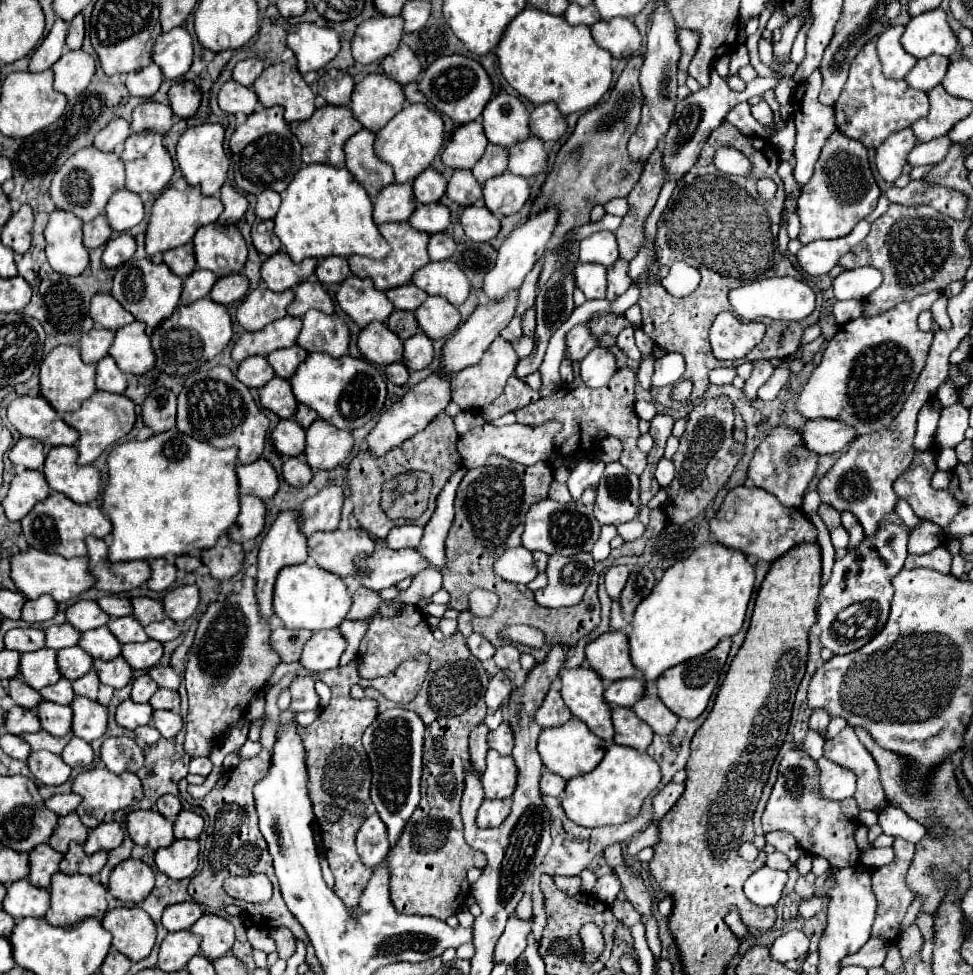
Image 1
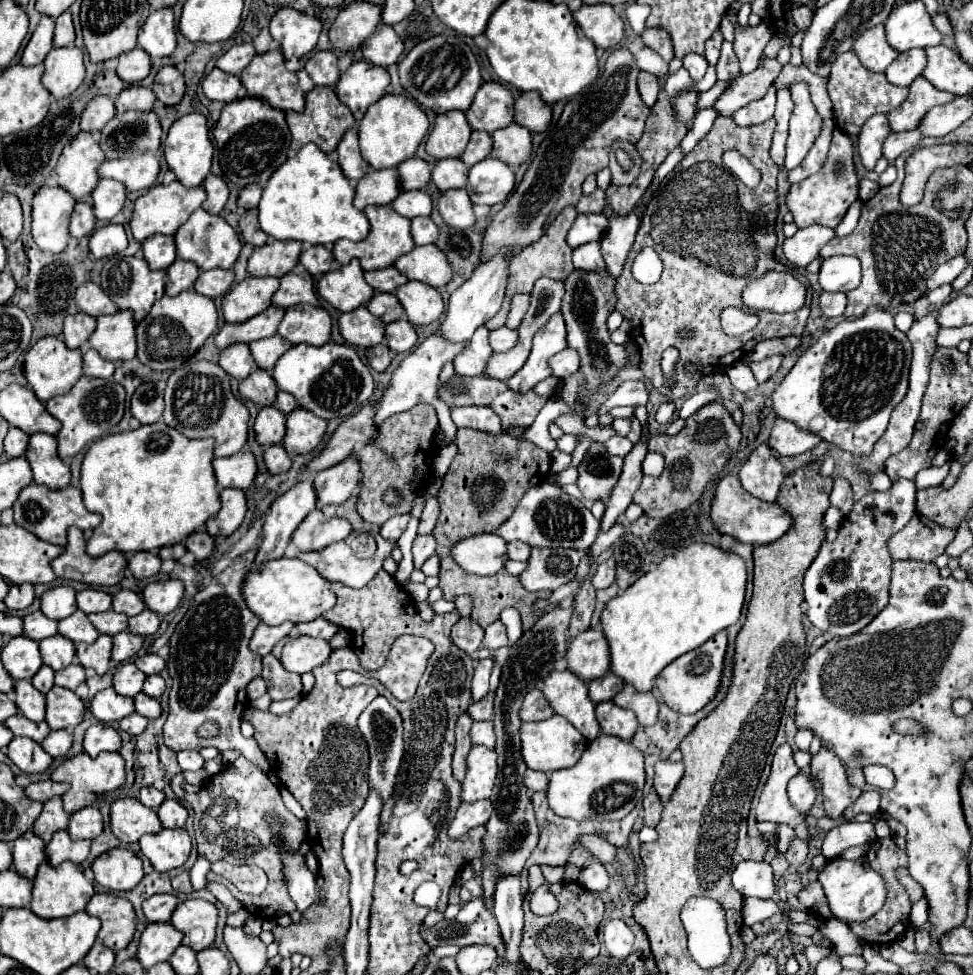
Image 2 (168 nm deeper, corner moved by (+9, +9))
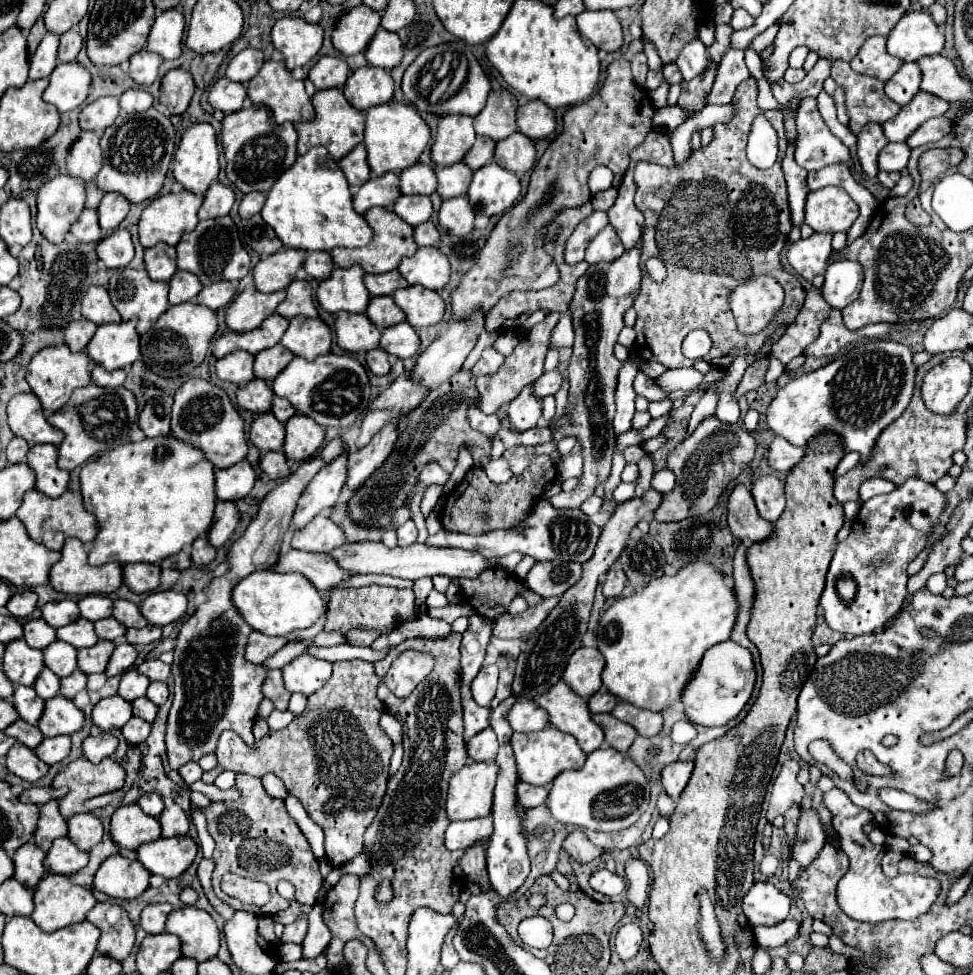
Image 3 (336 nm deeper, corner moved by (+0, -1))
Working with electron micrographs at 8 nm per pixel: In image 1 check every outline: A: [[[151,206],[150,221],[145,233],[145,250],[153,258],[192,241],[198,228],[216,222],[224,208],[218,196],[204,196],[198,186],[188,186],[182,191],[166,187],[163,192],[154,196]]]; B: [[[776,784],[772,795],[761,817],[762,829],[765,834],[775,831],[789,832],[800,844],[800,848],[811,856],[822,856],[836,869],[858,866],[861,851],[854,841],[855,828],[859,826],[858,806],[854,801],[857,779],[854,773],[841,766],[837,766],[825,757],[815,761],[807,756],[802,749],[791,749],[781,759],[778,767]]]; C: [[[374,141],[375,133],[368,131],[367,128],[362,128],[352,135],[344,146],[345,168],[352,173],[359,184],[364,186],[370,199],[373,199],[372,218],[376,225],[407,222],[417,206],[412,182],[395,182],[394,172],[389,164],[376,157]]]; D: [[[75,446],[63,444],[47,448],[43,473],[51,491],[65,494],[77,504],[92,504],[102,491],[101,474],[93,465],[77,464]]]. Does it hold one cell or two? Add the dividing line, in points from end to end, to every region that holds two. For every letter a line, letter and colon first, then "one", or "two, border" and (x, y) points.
A: one
B: two, border (817, 761), (816, 764), (819, 772), (818, 792), (825, 799), (831, 800), (852, 797)
C: two, border (394, 182), (385, 185), (373, 198)
D: one

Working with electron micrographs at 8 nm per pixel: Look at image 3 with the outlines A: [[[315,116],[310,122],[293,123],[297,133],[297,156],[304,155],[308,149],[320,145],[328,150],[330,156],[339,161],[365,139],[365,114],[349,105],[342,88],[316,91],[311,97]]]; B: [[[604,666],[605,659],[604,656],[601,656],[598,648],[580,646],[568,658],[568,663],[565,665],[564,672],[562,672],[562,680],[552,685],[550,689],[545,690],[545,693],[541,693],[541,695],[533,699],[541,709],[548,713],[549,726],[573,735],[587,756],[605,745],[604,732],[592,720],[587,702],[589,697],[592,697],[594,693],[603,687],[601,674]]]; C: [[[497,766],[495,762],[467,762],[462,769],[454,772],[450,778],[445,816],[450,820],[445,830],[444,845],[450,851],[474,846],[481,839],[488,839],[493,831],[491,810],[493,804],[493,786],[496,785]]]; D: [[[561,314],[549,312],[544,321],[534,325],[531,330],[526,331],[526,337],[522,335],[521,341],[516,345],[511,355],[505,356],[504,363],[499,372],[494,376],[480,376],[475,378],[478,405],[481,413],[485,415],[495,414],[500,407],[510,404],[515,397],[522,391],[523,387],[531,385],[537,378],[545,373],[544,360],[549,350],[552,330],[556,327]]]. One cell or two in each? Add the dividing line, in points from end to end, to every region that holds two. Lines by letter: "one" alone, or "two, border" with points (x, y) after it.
A: one
B: two, border (562, 680), (574, 692), (586, 700)
C: two, border (490, 816), (479, 816), (474, 819), (450, 822)
D: one

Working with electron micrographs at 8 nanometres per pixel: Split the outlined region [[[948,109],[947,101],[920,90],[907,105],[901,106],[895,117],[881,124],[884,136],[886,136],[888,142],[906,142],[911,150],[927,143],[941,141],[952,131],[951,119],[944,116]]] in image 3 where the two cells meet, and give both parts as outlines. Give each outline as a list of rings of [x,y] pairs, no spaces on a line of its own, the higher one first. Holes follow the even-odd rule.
[[[920,90],[895,117],[881,124],[884,136],[888,142],[906,142],[924,121],[945,115],[948,109],[947,101]]]
[[[941,115],[924,121],[916,131],[906,140],[906,145],[913,150],[927,143],[935,143],[941,141],[943,137],[952,131],[951,119]]]

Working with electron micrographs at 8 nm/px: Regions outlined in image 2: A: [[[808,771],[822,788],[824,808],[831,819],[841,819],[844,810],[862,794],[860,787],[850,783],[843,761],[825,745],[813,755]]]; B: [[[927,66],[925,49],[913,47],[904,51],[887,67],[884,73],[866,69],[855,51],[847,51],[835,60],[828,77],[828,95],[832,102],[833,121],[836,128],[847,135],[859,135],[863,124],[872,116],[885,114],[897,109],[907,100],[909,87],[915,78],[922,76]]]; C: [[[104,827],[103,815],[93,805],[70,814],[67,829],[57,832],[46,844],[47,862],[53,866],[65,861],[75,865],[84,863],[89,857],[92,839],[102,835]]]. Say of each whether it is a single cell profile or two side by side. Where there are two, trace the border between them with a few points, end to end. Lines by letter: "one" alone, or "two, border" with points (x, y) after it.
A: one
B: two, border (884, 72), (884, 75), (891, 83), (908, 87)
C: two, border (66, 830), (72, 840), (82, 838), (91, 840)

